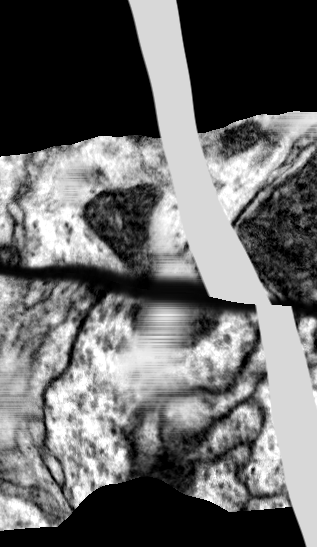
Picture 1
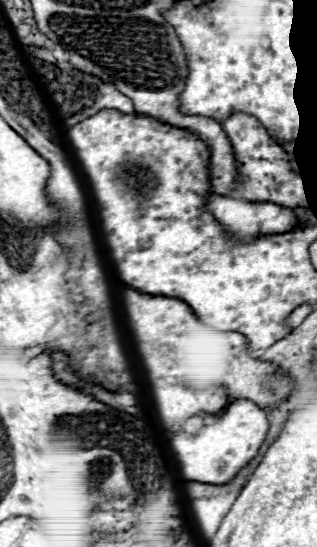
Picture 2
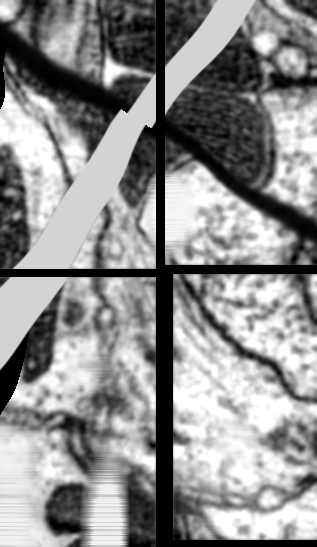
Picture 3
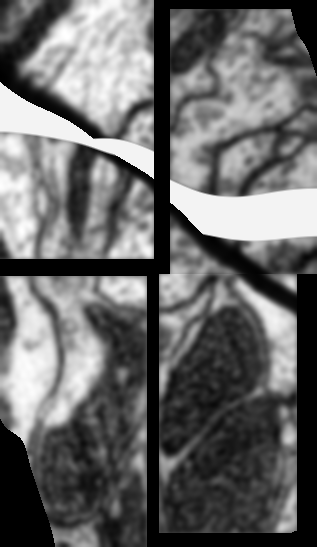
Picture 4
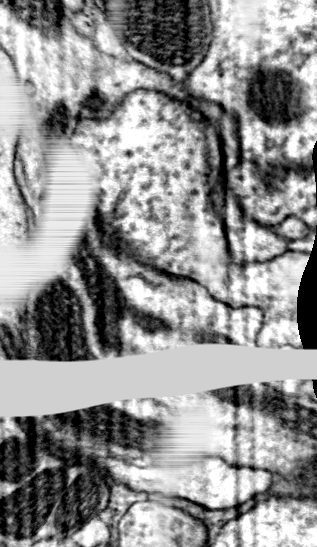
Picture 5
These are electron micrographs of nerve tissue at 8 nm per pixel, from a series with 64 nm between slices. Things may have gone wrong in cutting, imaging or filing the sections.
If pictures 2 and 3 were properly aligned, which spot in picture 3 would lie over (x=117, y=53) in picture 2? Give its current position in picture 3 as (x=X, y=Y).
(x=222, y=133)

